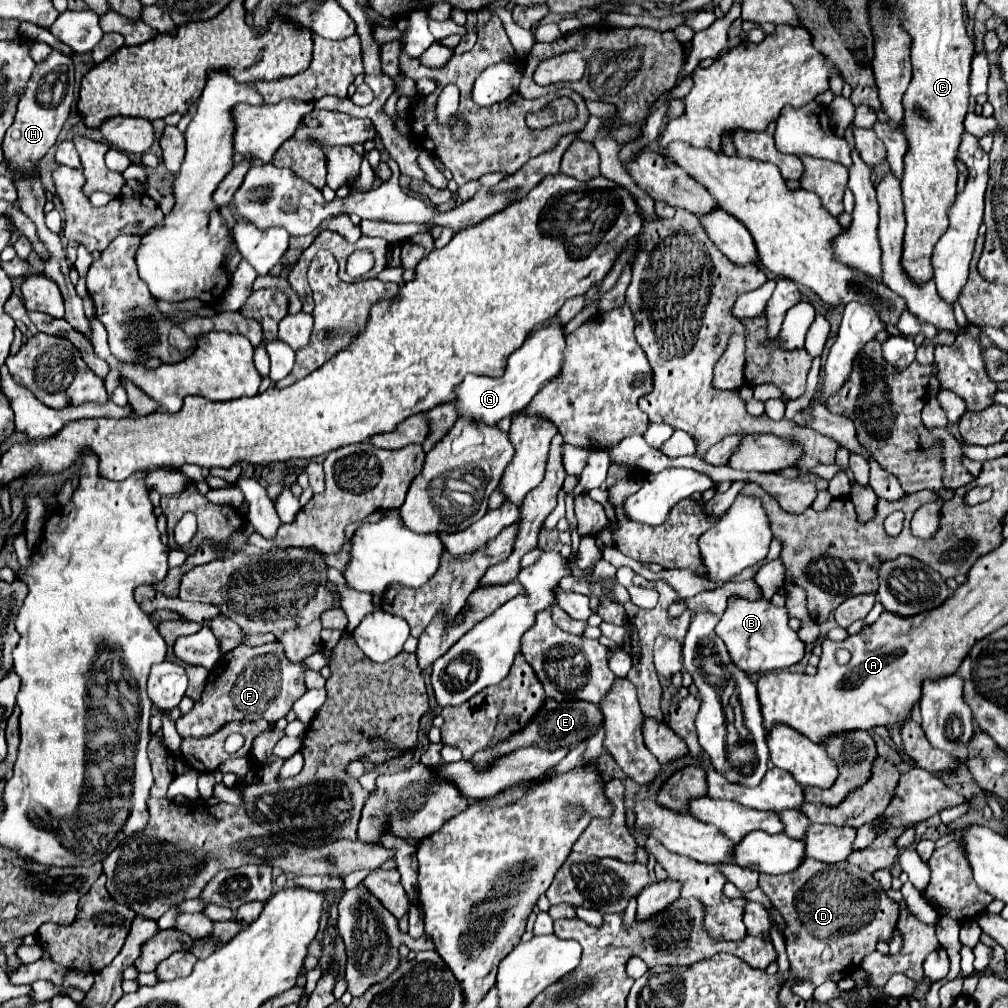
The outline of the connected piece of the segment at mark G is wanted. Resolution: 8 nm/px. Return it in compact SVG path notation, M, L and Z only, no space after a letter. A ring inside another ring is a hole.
M553 320L551 324L545 324L531 332L531 336L525 340L525 344L515 350L509 356L505 374L499 378L489 378L489 376L477 376L469 374L461 384L455 388L455 408L459 416L471 418L489 426L495 426L501 418L511 416L515 412L521 412L533 396L551 380L559 374L561 362L563 362L563 348L565 348L565 336L559 320Z

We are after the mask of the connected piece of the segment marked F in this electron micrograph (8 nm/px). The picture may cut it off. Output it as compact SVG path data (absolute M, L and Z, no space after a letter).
M279 642L263 646L245 646L245 644L237 646L235 650L227 652L209 672L201 700L191 708L189 714L181 716L175 722L177 732L183 738L187 736L199 738L215 734L229 720L255 722L259 718L265 718L269 724L273 724L275 720L285 718L293 702L307 692L303 686L303 672L307 664L327 664L325 654L315 654L299 664L293 664L285 656L283 646Z

